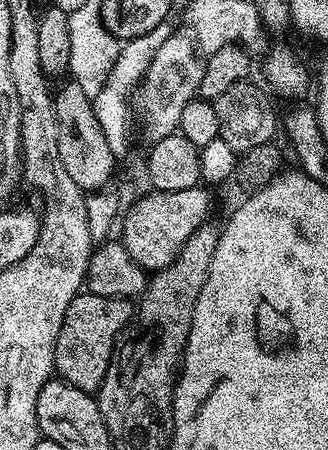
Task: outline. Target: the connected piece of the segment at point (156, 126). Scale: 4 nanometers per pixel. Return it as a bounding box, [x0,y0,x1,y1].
[134,32,205,143]

